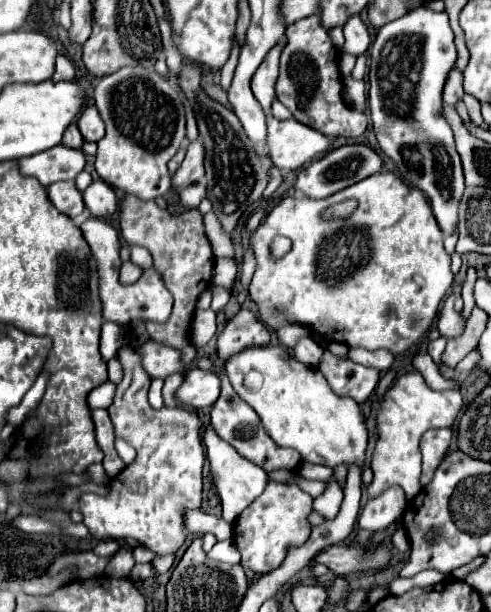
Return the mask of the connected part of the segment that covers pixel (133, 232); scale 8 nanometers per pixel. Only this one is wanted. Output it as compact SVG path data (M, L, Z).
M122 197L120 199L120 235L128 245L146 247L152 253L154 267L158 269L164 285L174 297L172 315L164 325L146 323L150 339L158 343L164 341L174 349L182 349L184 363L192 365L196 357L196 349L188 347L186 343L190 335L190 321L200 293L212 285L212 267L214 267L214 253L204 233L202 213L198 209L190 209L174 217L166 209L160 209L154 201L140 201L138 197Z

